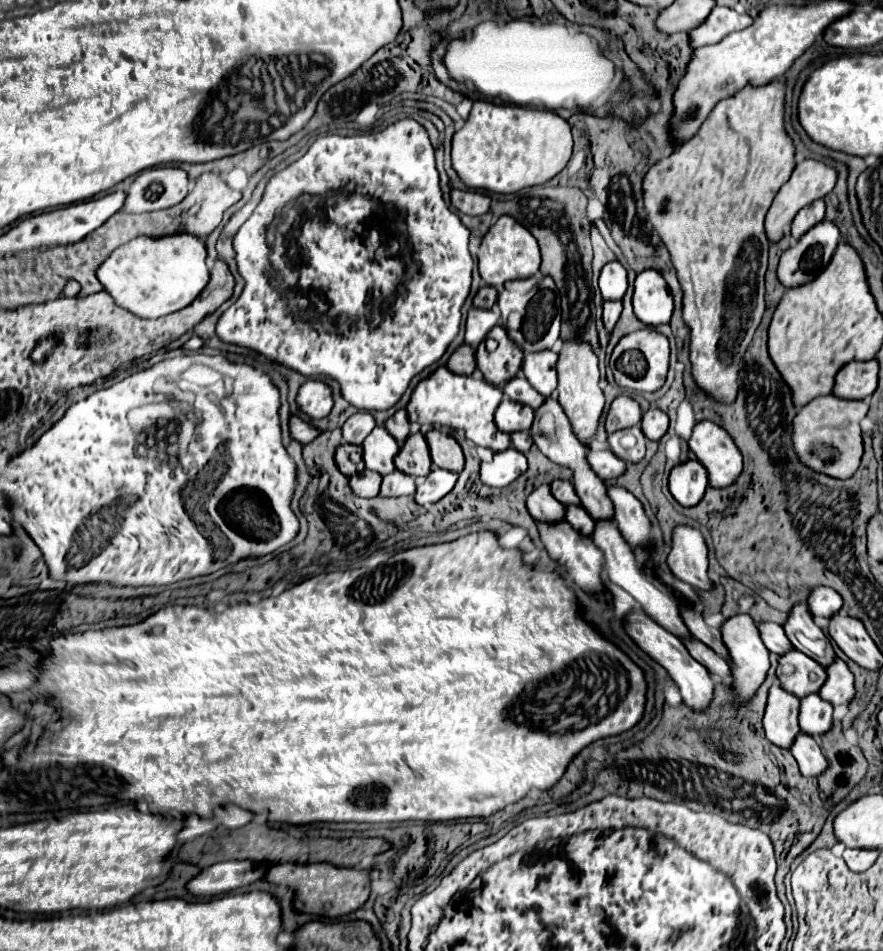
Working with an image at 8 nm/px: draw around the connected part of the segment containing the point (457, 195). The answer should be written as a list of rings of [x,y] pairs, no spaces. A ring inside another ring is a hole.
[[[454,189],[452,191],[452,205],[466,215],[488,213],[490,203],[492,203],[492,199],[482,191],[474,191],[474,189],[464,189],[464,191]]]

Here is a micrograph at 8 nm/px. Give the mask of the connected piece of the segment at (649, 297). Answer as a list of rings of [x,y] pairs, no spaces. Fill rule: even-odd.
[[[642,271],[636,277],[634,285],[634,313],[636,317],[650,327],[658,327],[662,323],[670,323],[674,311],[672,293],[658,271]]]

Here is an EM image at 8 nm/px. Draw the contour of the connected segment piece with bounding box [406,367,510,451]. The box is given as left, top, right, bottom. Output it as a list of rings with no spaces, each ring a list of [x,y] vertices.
[[[438,367],[430,377],[418,383],[406,411],[412,423],[448,425],[452,429],[462,429],[466,439],[470,439],[474,445],[482,445],[492,451],[504,451],[510,447],[510,435],[500,431],[494,423],[494,411],[502,397],[504,393],[488,381],[476,381],[474,377],[462,377],[448,371],[446,367]]]

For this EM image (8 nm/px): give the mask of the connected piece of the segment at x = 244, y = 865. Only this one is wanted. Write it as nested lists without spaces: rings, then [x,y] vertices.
[[[222,861],[208,869],[202,869],[198,877],[188,883],[188,891],[198,897],[214,897],[238,887],[246,887],[264,879],[270,865],[254,861]]]

